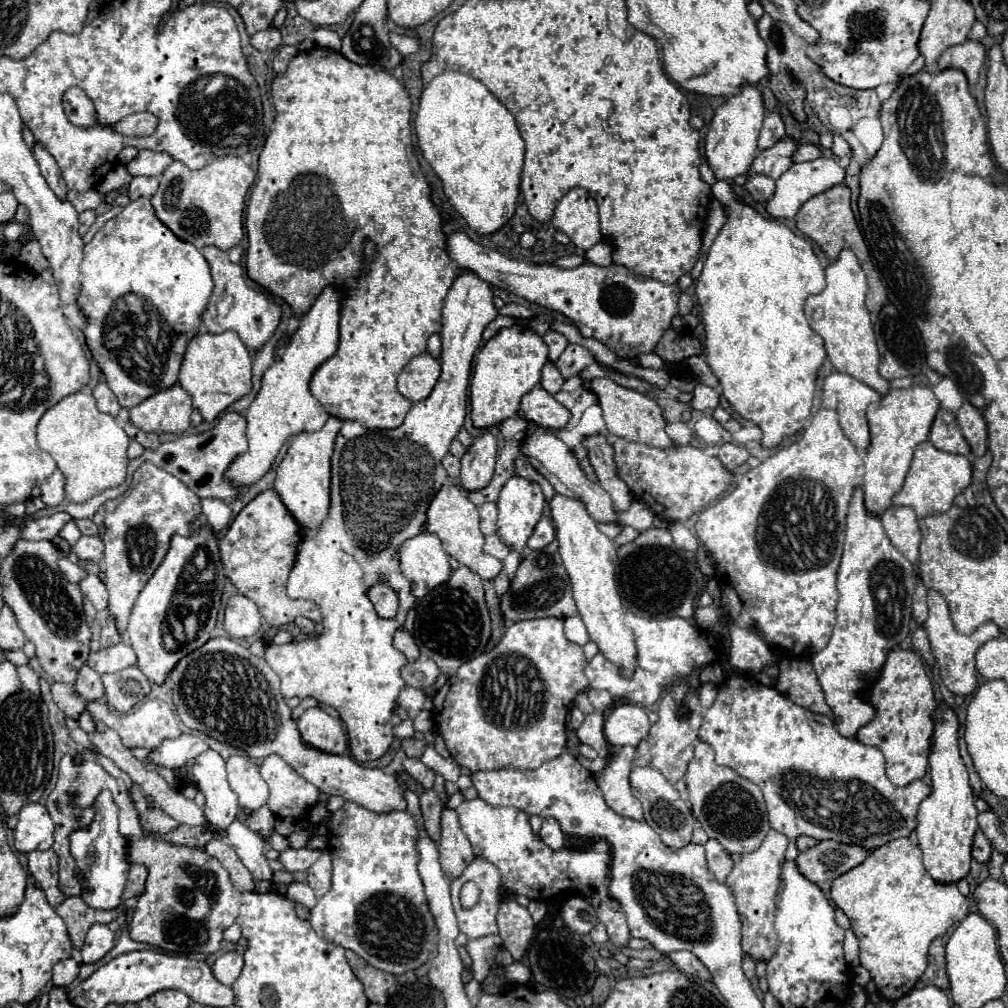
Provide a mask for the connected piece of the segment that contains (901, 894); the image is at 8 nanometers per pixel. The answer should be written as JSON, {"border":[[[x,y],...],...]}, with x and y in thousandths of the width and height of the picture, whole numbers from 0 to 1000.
{"border":[[[889,832],[873,842],[867,842],[853,858],[825,874],[823,890],[845,914],[845,924],[853,934],[853,957],[865,967],[871,985],[879,993],[891,993],[897,989],[921,957],[921,939],[925,932],[937,928],[946,916],[954,914],[962,906],[960,892],[950,884],[948,878],[933,878],[925,872],[915,858],[913,840],[903,832]]]}

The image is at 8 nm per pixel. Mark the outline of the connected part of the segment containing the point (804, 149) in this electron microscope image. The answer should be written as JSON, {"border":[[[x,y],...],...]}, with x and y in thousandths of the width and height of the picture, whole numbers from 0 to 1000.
{"border":[[[794,144],[792,146],[792,150],[786,154],[786,158],[790,160],[790,162],[794,162],[794,160],[806,160],[806,158],[812,158],[812,156],[815,156],[815,150],[813,150],[813,146],[812,144]]]}

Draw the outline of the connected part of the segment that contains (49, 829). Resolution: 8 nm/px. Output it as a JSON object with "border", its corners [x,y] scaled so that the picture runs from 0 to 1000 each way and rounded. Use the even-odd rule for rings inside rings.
{"border":[[[28,797],[18,807],[18,818],[14,822],[14,842],[20,846],[30,846],[36,842],[40,842],[40,844],[50,842],[54,836],[53,826],[54,820],[52,820],[48,803],[42,797]]]}

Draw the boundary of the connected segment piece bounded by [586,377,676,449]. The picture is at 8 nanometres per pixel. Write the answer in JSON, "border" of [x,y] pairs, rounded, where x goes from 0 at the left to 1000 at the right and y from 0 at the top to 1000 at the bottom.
{"border":[[[603,374],[585,376],[585,378],[581,378],[581,384],[593,392],[593,398],[595,398],[597,408],[599,408],[599,418],[601,418],[605,432],[617,434],[621,438],[647,441],[647,443],[653,443],[653,445],[663,445],[663,443],[671,441],[659,428],[661,416],[657,412],[655,402],[649,396],[645,396],[645,394],[641,394],[641,392],[629,388],[629,386],[621,386],[613,380],[609,380],[607,376],[603,376]]]}

